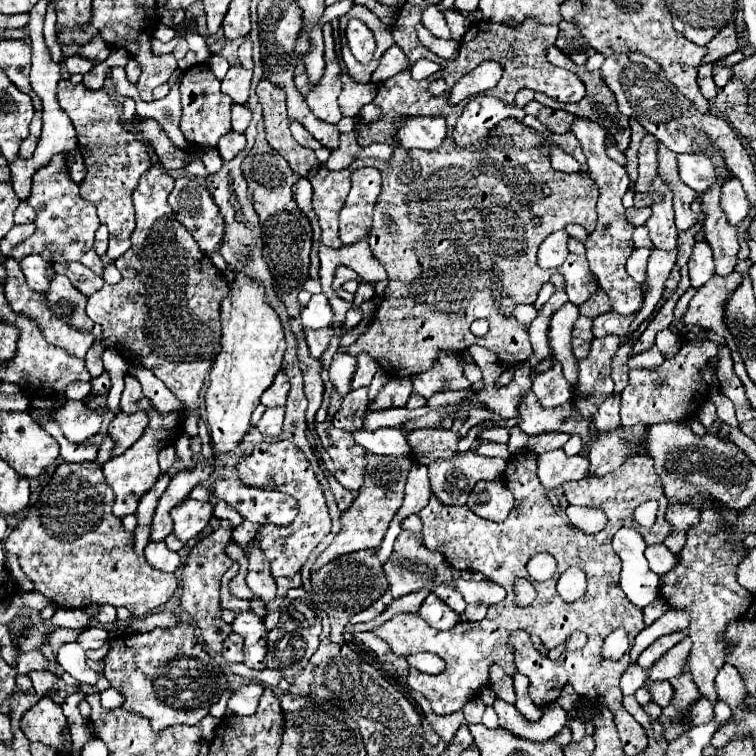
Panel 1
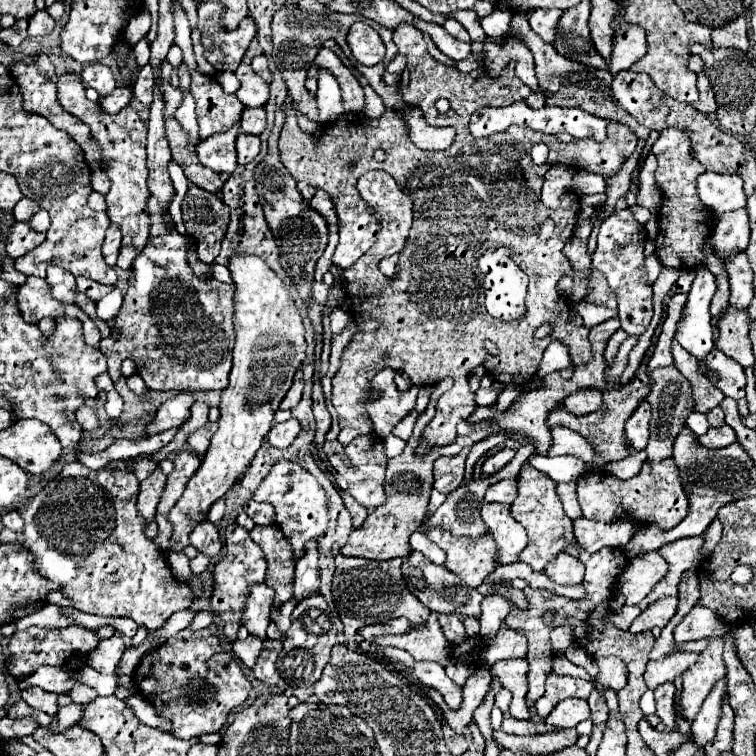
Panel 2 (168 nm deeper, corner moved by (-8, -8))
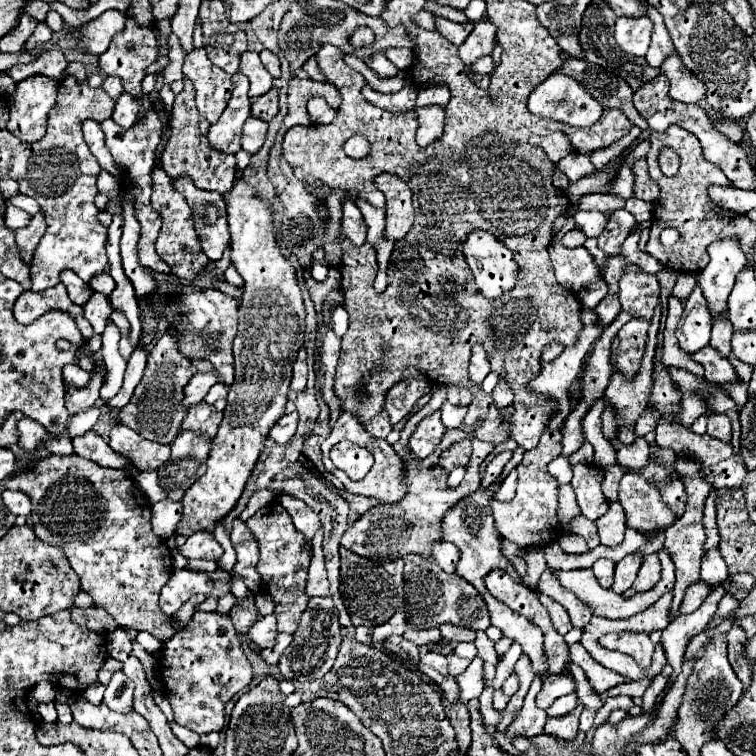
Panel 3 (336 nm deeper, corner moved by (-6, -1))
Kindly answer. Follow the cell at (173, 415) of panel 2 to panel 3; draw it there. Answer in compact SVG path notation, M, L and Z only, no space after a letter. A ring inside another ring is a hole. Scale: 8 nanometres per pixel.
M196 373L194 379L190 379L190 383L186 385L186 391L184 391L186 407L192 407L194 403L200 403L206 397L206 393L210 391L210 387L218 381L220 379L218 379L216 373Z

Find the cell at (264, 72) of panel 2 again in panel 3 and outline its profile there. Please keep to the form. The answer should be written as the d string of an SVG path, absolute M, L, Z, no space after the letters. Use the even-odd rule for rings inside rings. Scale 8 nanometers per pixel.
M264 49L264 51L260 53L260 57L262 57L262 63L264 63L266 71L268 71L272 77L280 79L282 73L280 73L280 61L278 61L278 57L276 57L274 53L270 53L268 49Z

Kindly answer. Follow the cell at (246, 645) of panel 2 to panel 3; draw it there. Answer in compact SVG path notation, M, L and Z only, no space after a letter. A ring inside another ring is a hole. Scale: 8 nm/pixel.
M274 613L262 617L262 619L254 625L254 629L250 629L250 637L252 637L262 649L274 647L274 639L276 639L276 633L278 633L278 631L276 631L276 623L278 623L278 619L276 619Z

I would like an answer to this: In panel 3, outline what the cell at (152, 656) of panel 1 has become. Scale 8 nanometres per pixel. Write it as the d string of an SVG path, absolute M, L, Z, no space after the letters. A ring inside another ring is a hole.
M196 611L190 623L163 644L158 672L166 685L176 723L196 733L222 731L226 725L226 703L252 681L252 665L228 615Z

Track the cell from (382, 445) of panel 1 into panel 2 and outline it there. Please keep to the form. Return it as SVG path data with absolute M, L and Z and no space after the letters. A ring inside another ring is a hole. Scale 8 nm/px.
M394 434L386 436L386 438L384 438L384 454L386 454L386 458L396 458L396 456L400 456L402 450L404 450L404 446L406 446L406 442L404 442L402 438L398 438L398 436L394 436Z

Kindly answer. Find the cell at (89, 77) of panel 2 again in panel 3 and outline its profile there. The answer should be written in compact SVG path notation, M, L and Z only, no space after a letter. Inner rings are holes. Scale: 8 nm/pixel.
M106 77L106 79L104 79L102 89L104 89L112 99L118 99L118 97L124 93L122 83L120 83L120 79L118 79L118 77Z

